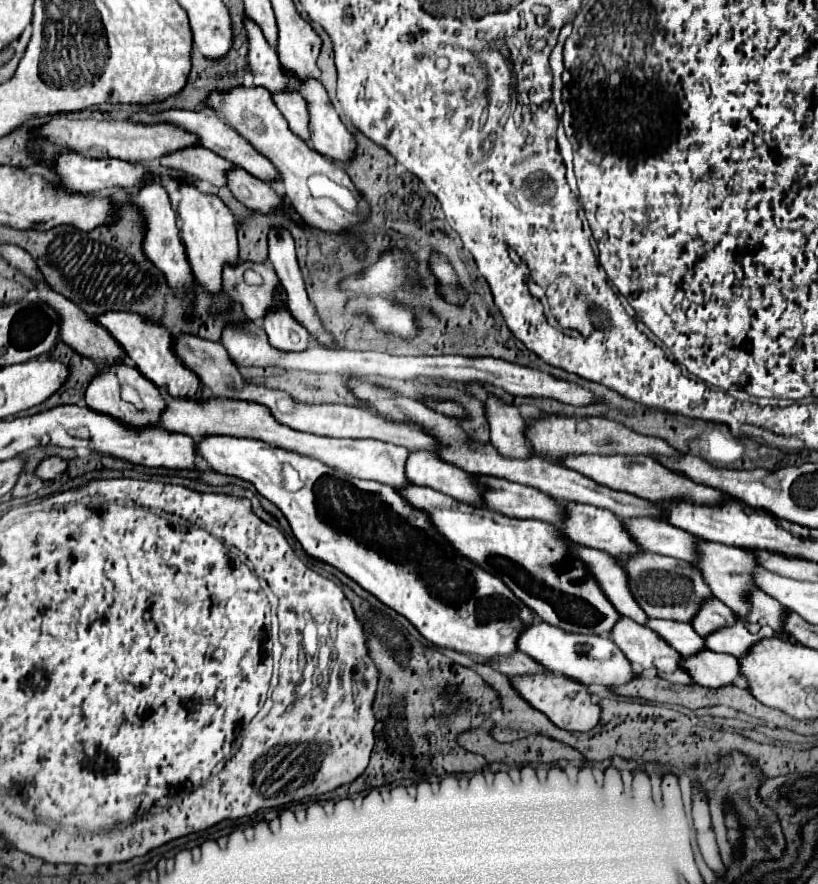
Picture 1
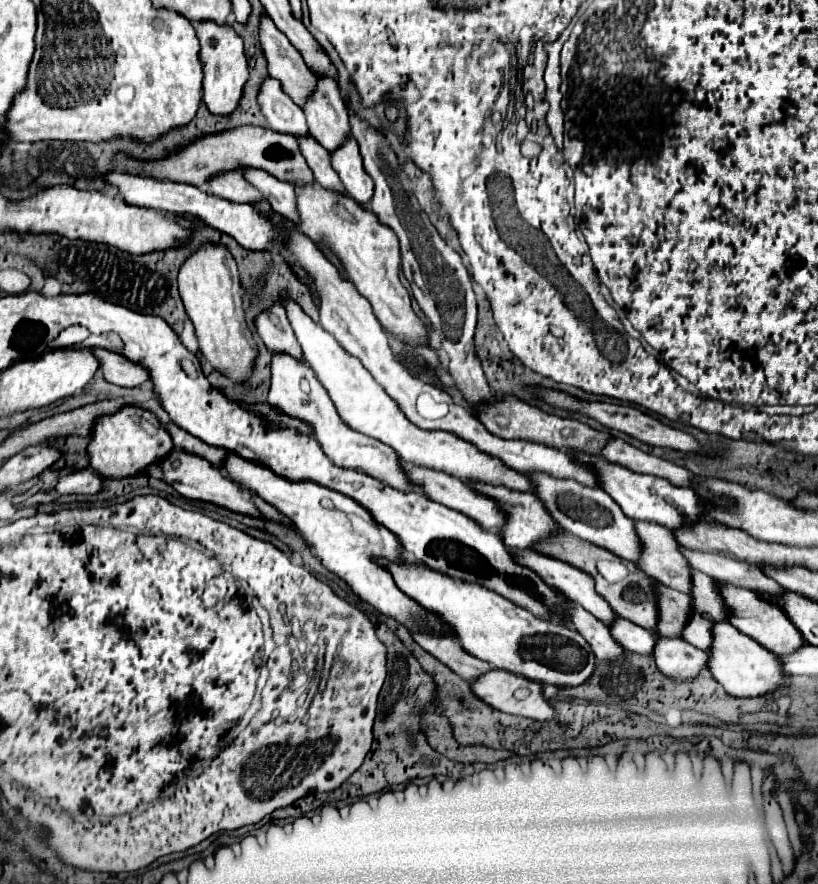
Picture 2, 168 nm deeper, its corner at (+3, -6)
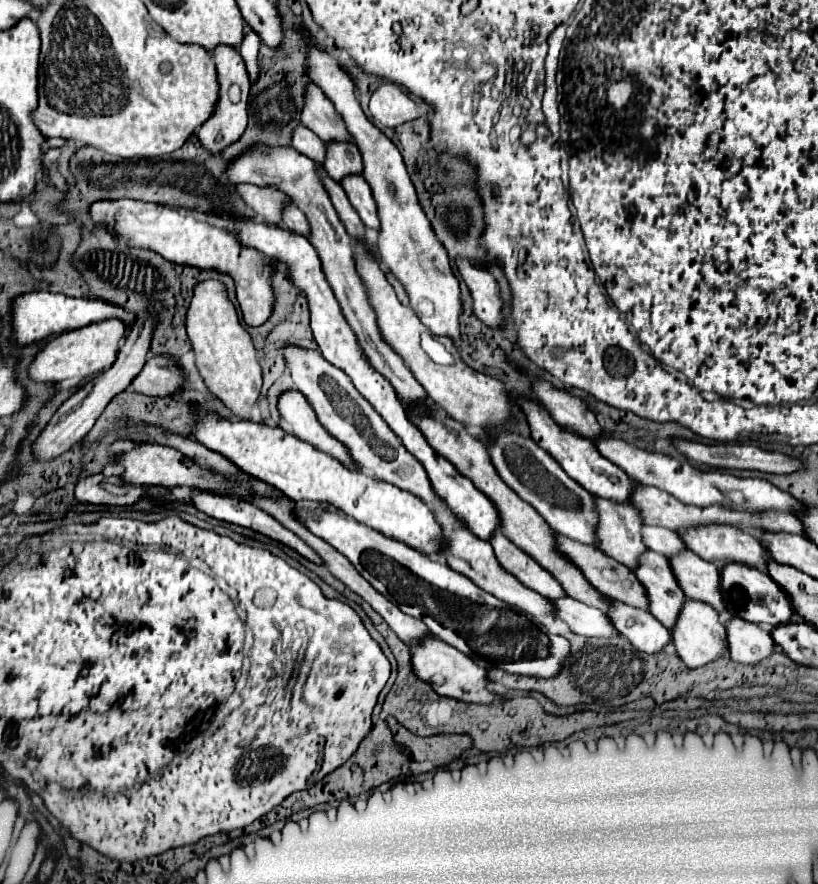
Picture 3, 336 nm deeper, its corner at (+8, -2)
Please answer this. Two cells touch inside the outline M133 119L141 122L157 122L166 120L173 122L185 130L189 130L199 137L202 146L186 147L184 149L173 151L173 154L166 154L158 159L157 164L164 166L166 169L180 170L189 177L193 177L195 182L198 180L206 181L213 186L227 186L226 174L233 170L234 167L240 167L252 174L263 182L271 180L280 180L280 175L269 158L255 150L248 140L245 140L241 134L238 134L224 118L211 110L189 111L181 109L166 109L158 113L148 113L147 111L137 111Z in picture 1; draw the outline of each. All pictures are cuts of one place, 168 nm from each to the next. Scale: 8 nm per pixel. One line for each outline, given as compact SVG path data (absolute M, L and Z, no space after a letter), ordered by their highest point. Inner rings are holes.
M166 109L158 113L148 113L147 111L137 111L133 116L133 119L141 122L157 122L158 120L166 120L173 122L185 130L189 130L199 137L202 147L211 150L214 154L218 154L221 158L229 160L230 163L234 164L234 167L240 167L252 174L254 178L258 178L263 182L271 182L271 180L280 180L280 175L273 163L269 161L269 158L265 158L263 154L255 150L248 140L245 140L241 134L238 134L232 126L227 123L224 118L211 110L200 110L200 111L189 111L181 109Z
M202 146L186 147L166 154L158 159L157 164L166 169L180 170L189 177L206 181L213 186L227 186L226 174L234 169L234 164L221 158Z

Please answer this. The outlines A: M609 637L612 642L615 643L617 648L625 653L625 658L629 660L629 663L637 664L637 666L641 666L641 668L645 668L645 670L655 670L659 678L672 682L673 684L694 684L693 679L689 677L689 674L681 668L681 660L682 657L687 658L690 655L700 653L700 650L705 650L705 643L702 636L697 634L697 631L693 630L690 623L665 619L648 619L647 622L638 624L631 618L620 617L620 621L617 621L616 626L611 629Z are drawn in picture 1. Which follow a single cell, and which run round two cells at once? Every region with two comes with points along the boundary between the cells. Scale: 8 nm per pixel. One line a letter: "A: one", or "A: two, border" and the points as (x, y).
A: two, border (642, 624), (654, 631), (675, 649), (681, 657)

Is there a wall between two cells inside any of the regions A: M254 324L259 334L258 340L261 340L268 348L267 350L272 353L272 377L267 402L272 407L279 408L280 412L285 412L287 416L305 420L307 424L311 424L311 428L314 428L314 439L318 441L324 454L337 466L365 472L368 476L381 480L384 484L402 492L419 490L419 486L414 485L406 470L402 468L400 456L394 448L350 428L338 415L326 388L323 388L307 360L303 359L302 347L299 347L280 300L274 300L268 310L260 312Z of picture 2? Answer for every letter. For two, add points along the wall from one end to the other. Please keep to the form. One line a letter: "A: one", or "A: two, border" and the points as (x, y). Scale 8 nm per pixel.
A: two, border (272, 353), (278, 350), (286, 351), (291, 355), (302, 357)

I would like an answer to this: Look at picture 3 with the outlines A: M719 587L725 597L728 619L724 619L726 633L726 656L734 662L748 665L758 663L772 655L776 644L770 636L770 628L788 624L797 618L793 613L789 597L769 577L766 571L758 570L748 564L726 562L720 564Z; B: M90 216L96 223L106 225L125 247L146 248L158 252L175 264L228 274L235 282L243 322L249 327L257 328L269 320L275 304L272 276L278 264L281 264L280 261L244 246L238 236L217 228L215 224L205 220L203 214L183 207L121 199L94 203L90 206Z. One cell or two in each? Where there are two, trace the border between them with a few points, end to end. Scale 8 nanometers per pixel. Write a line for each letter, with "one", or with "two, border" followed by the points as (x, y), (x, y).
A: two, border (729, 616), (736, 616), (753, 623), (766, 625), (769, 628)
B: one

